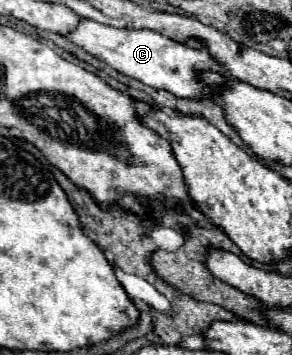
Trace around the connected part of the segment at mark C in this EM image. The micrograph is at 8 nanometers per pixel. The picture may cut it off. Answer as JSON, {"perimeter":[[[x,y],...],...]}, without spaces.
{"perimeter":[[[82,18],[76,30],[68,32],[66,38],[76,46],[80,46],[82,50],[86,50],[88,54],[110,64],[120,74],[136,78],[146,86],[168,90],[180,98],[208,98],[214,94],[212,86],[204,86],[198,80],[198,72],[220,70],[222,74],[226,74],[218,62],[212,62],[210,54],[204,54],[204,50],[192,50],[152,30],[114,28],[114,26],[106,26],[106,24]]]}

